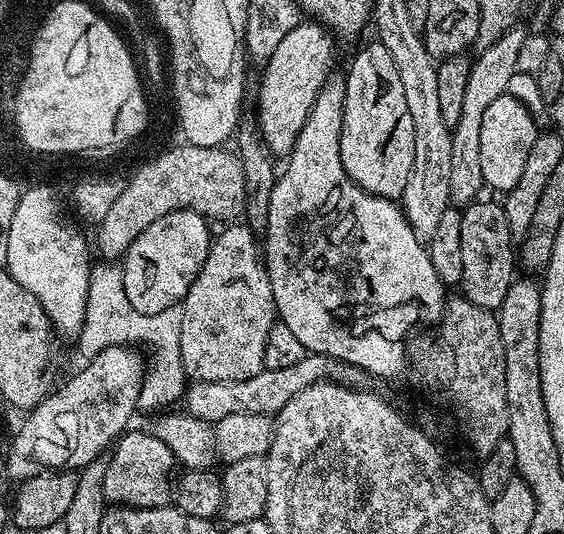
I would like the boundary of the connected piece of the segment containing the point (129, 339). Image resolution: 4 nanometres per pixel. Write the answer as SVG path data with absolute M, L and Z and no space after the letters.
M89 279L88 303L85 305L85 319L81 331L76 338L79 351L83 358L89 359L108 347L129 345L131 347L147 343L155 349L150 368L142 381L140 395L138 396L138 409L156 411L167 410L170 405L185 396L188 387L188 378L180 359L180 330L184 321L182 305L169 305L160 313L144 313L133 307L128 300L125 290L118 293L106 293L106 281L93 281Z

